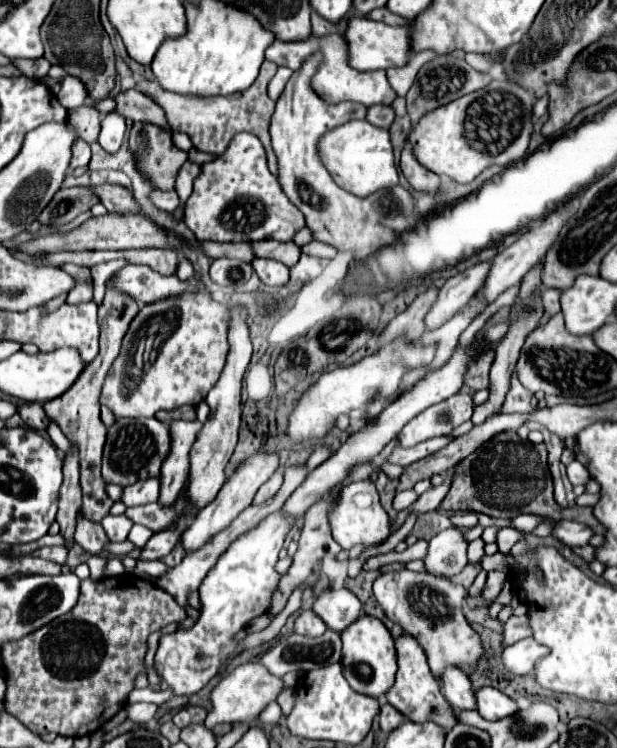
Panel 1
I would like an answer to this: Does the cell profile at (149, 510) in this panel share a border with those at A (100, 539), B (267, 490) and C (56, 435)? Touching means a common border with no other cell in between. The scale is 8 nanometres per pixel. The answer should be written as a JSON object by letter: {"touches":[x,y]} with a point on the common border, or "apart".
{"A":"apart","B":"apart","C":"apart"}

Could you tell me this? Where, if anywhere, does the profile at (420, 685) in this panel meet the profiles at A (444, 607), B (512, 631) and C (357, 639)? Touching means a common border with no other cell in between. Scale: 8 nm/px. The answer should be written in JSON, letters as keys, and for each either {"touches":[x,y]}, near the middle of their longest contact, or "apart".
{"A":{"touches":[425,655]},"B":"apart","C":{"touches":[395,671]}}

